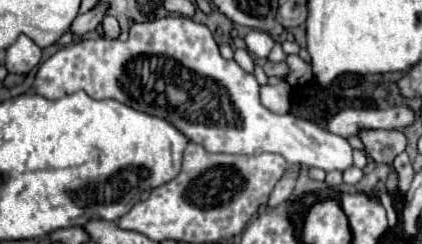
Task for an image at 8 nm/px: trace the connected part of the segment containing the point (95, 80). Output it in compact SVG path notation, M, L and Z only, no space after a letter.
M160 18L152 22L134 24L130 28L130 40L80 40L60 48L54 56L40 64L34 78L34 90L50 100L62 98L74 92L86 92L94 100L114 98L134 110L158 116L174 124L190 142L202 144L208 152L220 154L262 154L274 152L288 160L288 164L314 166L324 172L344 172L354 166L352 146L346 138L330 134L328 130L318 128L318 124L302 120L294 114L274 114L260 104L258 82L252 74L244 72L234 60L224 60L220 56L218 44L212 38L212 32L196 24L190 18Z

